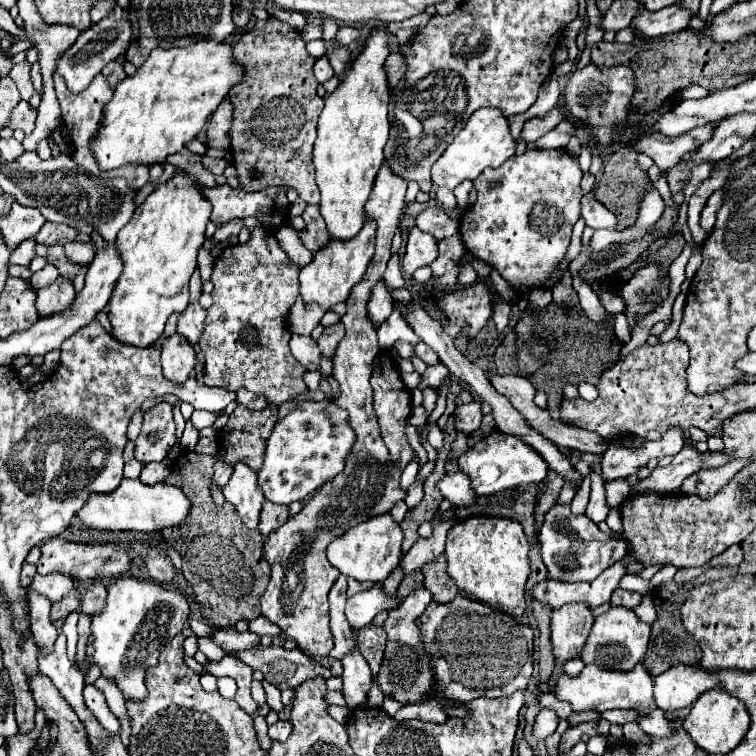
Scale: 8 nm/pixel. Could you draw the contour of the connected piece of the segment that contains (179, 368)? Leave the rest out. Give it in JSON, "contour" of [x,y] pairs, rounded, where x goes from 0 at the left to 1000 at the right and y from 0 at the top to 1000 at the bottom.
{"contour":[[[229,442],[213,455],[213,479],[216,495],[231,508],[242,508],[258,484],[258,466],[242,444]]]}

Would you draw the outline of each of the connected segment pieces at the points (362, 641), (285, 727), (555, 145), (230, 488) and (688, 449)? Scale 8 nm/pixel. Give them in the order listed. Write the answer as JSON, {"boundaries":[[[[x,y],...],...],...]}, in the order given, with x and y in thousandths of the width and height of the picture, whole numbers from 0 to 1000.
{"boundaries":[[[[485,825],[483,831],[478,831],[472,836],[472,860],[488,876],[493,892],[499,892],[499,886],[501,886],[507,860],[509,860],[509,849],[512,849],[509,833],[499,825]]],[[[366,952],[364,958],[356,960],[356,974],[358,974],[358,979],[380,979],[385,966],[388,966],[388,960],[382,958],[382,952]]],[[[729,172],[729,175],[724,175],[721,180],[716,180],[716,183],[708,188],[708,193],[716,196],[716,198],[745,198],[745,196],[750,193],[753,183],[755,183],[753,177]]],[[[316,611],[306,627],[303,640],[295,651],[298,661],[311,669],[316,685],[327,698],[340,698],[343,677],[351,656],[340,643],[340,624],[335,624],[327,614]]],[[[906,590],[885,616],[869,616],[858,632],[845,635],[835,653],[843,651],[869,651],[869,653],[885,653],[893,646],[901,643],[901,638],[914,630],[917,624],[927,622],[927,619],[948,619],[956,616],[959,611],[964,611],[967,603],[959,603],[956,598],[943,598],[935,606],[927,606],[925,598],[917,590]]]]}

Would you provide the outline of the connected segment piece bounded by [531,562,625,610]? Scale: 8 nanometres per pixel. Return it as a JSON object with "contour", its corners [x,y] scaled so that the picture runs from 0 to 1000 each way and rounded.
{"contour":[[[813,743],[808,751],[795,757],[784,770],[742,770],[742,767],[716,767],[705,775],[702,791],[734,804],[742,804],[745,799],[763,799],[771,796],[779,802],[779,807],[787,807],[790,802],[806,796],[811,780],[819,775],[821,762],[827,759],[824,743]]]}

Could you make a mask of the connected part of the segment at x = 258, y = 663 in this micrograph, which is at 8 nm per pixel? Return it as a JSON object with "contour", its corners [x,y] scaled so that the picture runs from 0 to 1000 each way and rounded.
{"contour":[[[340,854],[324,862],[313,862],[313,870],[329,878],[335,886],[345,886],[351,899],[356,899],[369,913],[390,910],[398,902],[425,894],[435,897],[438,889],[425,876],[411,873],[396,857],[380,860],[374,854]]]}

